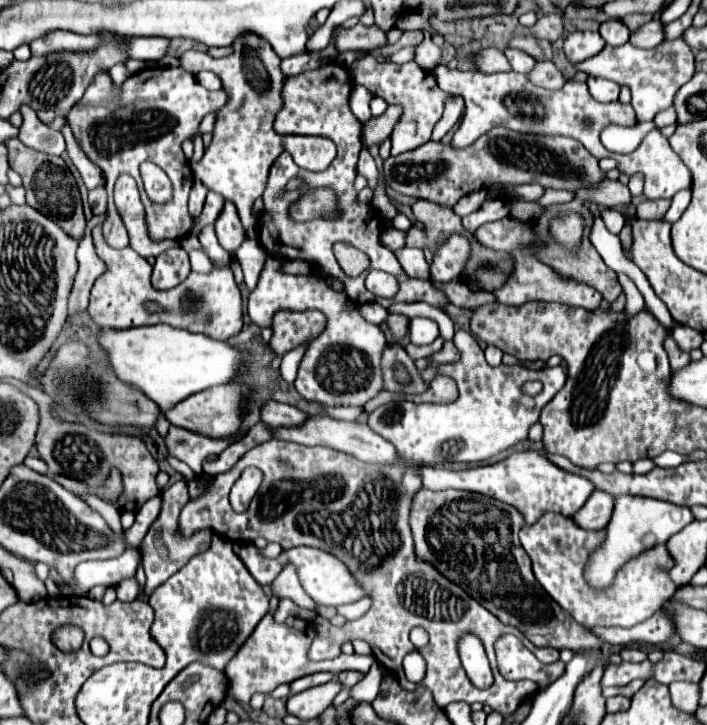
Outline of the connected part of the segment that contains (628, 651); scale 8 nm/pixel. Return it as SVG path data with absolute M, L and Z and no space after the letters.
M624 647L624 649L620 651L620 657L622 657L624 661L630 661L630 663L640 663L640 661L646 659L646 653L642 653L640 649L634 649L634 647Z

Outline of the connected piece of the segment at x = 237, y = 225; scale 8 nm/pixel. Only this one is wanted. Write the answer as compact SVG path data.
M226 201L224 211L220 213L220 217L216 221L216 237L218 237L218 243L230 255L234 255L246 239L246 231L238 219L238 211L236 211L234 203L230 203L230 201Z

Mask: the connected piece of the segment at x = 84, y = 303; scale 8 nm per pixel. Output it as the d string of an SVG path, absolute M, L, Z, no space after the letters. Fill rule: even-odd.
M107 213L93 216L87 222L84 239L78 245L78 273L76 273L76 281L70 293L70 303L68 303L68 315L74 317L78 311L88 307L88 295L90 289L94 285L94 281L106 271L106 265L102 263L102 259L96 255L94 251L94 243L92 243L91 230L98 224L103 224L107 218Z

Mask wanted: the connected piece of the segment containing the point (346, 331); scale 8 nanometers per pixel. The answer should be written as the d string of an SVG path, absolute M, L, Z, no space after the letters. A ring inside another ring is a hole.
M268 257L260 273L256 289L249 293L247 312L258 327L270 327L272 315L280 309L318 309L328 315L328 325L322 335L310 343L298 367L294 381L296 391L306 401L322 405L360 405L364 407L372 397L384 391L382 381L382 353L386 349L386 335L378 325L364 321L358 305L348 301L344 293L336 293L324 279L312 275L284 275L280 273L280 257Z

